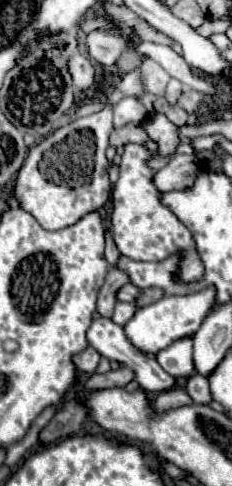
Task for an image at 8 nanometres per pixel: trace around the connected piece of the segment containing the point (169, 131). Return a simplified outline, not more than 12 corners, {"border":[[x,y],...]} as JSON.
{"border":[[165,115],[143,121],[145,131],[159,143],[161,155],[171,155],[179,143],[177,127]]}

